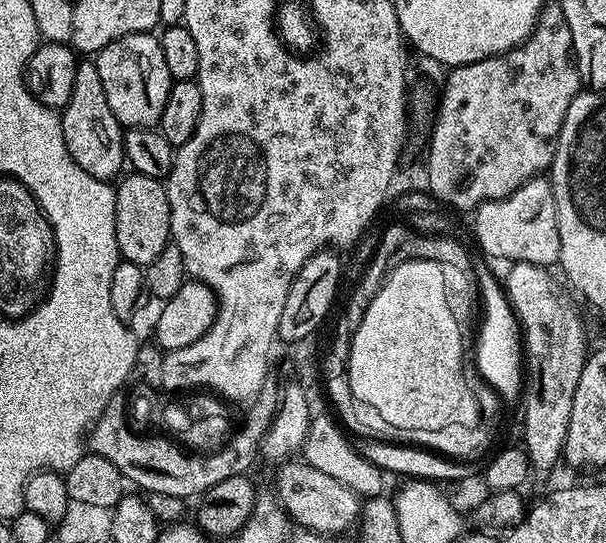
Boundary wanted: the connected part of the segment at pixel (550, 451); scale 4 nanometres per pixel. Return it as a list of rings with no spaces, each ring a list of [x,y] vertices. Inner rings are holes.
[[[515,262],[508,267],[509,275],[503,278],[503,289],[509,296],[509,304],[513,308],[514,314],[517,315],[519,328],[522,333],[527,334],[529,331],[529,338],[524,341],[524,352],[523,352],[523,393],[519,399],[519,407],[521,406],[521,434],[525,437],[523,441],[523,449],[527,457],[529,457],[529,465],[534,471],[545,474],[549,469],[552,468],[556,462],[560,463],[563,458],[563,451],[565,448],[565,437],[567,436],[567,424],[569,423],[569,417],[571,416],[571,404],[575,400],[575,388],[579,388],[579,376],[583,372],[585,367],[585,360],[587,357],[587,349],[585,350],[585,328],[581,324],[581,318],[577,315],[575,307],[569,303],[569,298],[564,294],[563,291],[557,287],[555,279],[549,275],[550,271],[544,266],[536,266],[535,264],[527,264],[526,262]]]

